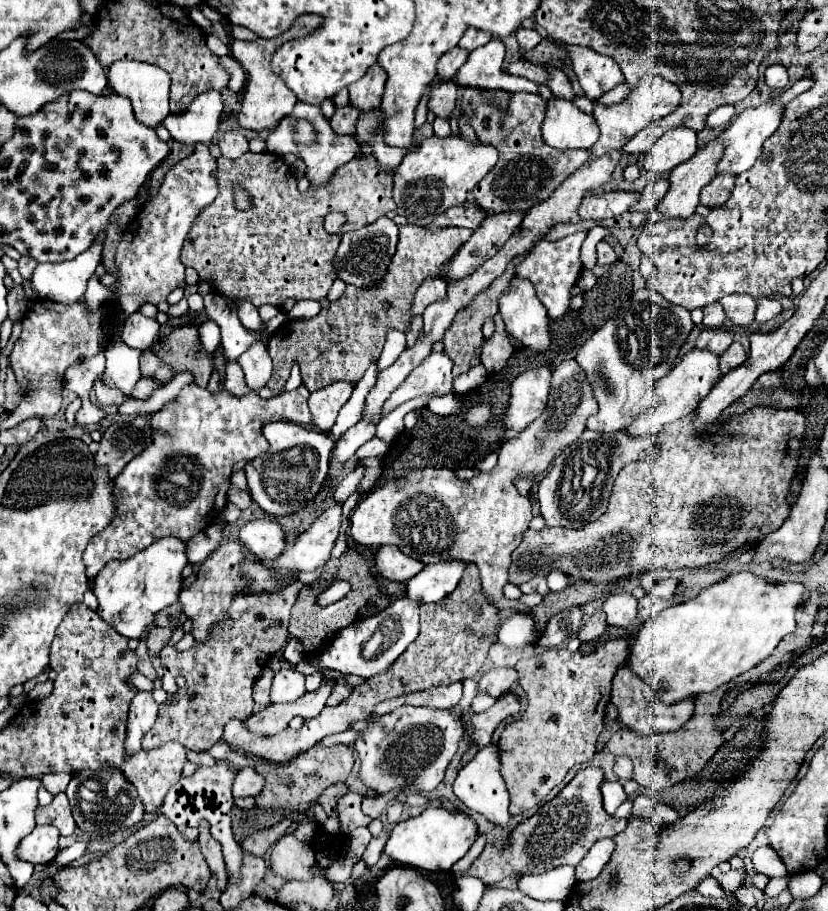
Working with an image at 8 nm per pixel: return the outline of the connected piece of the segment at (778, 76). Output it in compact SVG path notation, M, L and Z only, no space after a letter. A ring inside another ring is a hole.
M771 65L767 67L765 71L765 81L771 89L779 91L779 89L785 89L787 83L789 83L789 75L787 75L787 69L783 65Z

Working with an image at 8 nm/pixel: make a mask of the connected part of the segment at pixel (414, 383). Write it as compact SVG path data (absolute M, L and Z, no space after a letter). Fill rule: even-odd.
M431 353L415 371L393 391L393 395L385 401L381 417L391 413L401 403L421 397L421 395L449 395L453 393L453 373L451 359L441 353Z

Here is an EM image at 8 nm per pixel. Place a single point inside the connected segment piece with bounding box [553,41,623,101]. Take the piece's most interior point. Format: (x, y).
(597, 73)

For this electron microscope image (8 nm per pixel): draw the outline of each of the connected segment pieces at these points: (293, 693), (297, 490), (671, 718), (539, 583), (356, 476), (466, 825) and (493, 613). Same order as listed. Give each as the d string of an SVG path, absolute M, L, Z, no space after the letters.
M279 671L271 685L271 703L291 703L305 693L305 677L297 671Z
M373 363L367 373L363 375L363 379L355 385L355 391L351 395L351 399L341 407L337 421L333 425L331 435L325 433L317 433L317 431L309 431L301 425L295 423L283 423L283 421L275 421L263 427L263 437L269 441L269 449L267 453L247 461L245 465L245 477L249 483L249 493L253 497L253 501L269 515L281 517L281 515L289 515L289 513L297 513L301 509L305 509L315 495L319 493L325 477L327 477L327 469L329 469L329 453L333 449L333 443L349 429L353 427L359 417L361 417L361 403L365 403L365 395L369 393L369 387L373 387L377 379L377 363Z
M621 667L613 679L613 691L611 691L611 703L617 707L619 721L625 723L631 731L635 731L641 737L653 737L667 731L681 729L693 715L693 699L685 699L675 705L661 703L655 689L651 689L639 675L635 675L629 667Z
M535 577L535 579L519 585L519 589L521 589L523 593L541 593L541 595L545 595L545 593L549 591L545 577Z
M357 467L357 469L351 471L345 479L341 479L341 483L337 485L337 489L333 491L333 499L339 501L339 503L345 503L347 497L357 489L357 483L361 481L361 475L363 475L363 471Z
M427 807L421 815L409 817L405 821L399 821L385 843L383 853L389 855L393 861L425 869L425 871L449 871L453 863L457 863L473 845L477 837L477 825L475 821L459 811L459 813L447 813L441 807Z
M467 565L457 589L451 595L447 595L437 603L421 605L419 611L421 611L421 633L409 645L409 649L405 649L405 655L401 655L401 659L397 659L397 663L393 663L393 669L389 669L385 675L377 675L373 679L367 679L363 685L355 687L353 693L341 705L325 707L319 717L307 719L301 731L285 729L281 731L281 735L275 735L273 739L261 739L259 735L249 733L243 721L233 719L225 725L223 741L239 753L249 753L255 757L263 757L267 761L287 761L295 753L313 747L315 741L339 731L347 731L353 721L367 719L373 713L373 707L385 699L425 691L431 687L451 685L457 681L465 681L467 677L473 677L485 663L487 651L495 641L497 629L501 625L499 609L491 605L481 591L481 579L477 567Z

